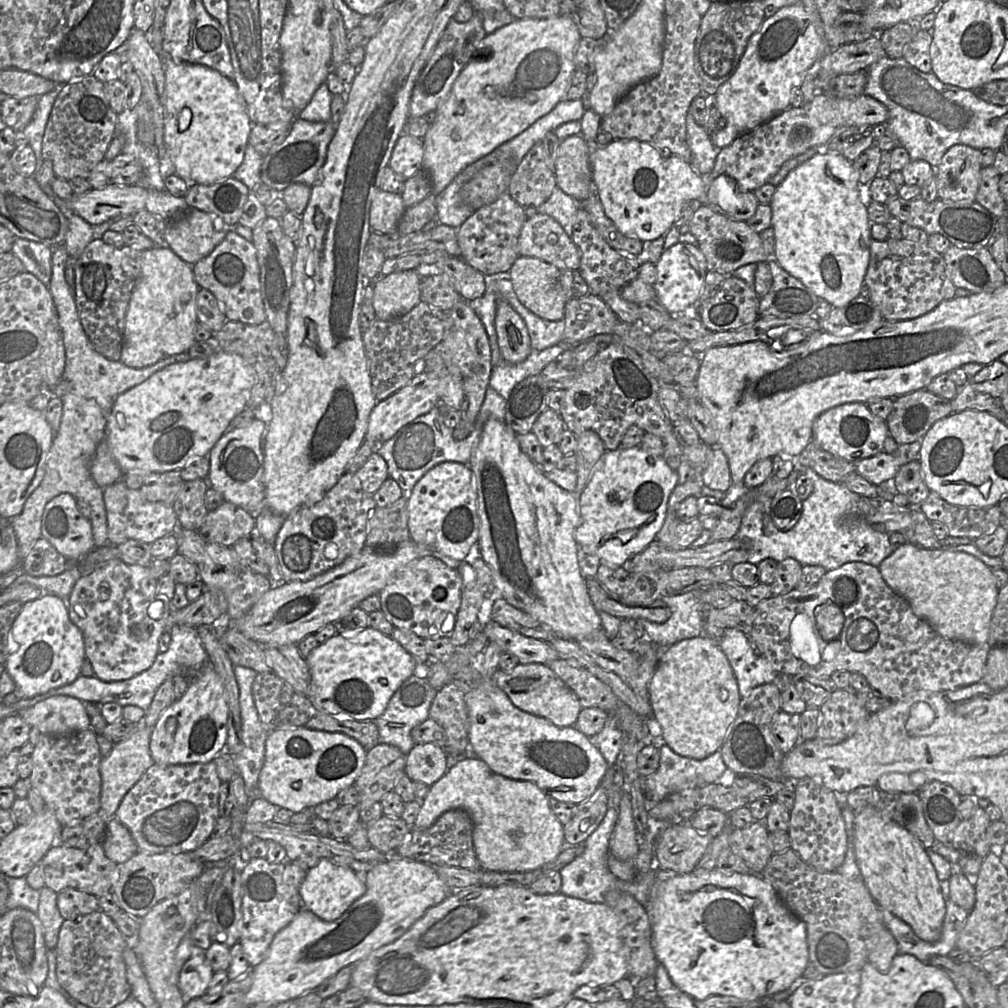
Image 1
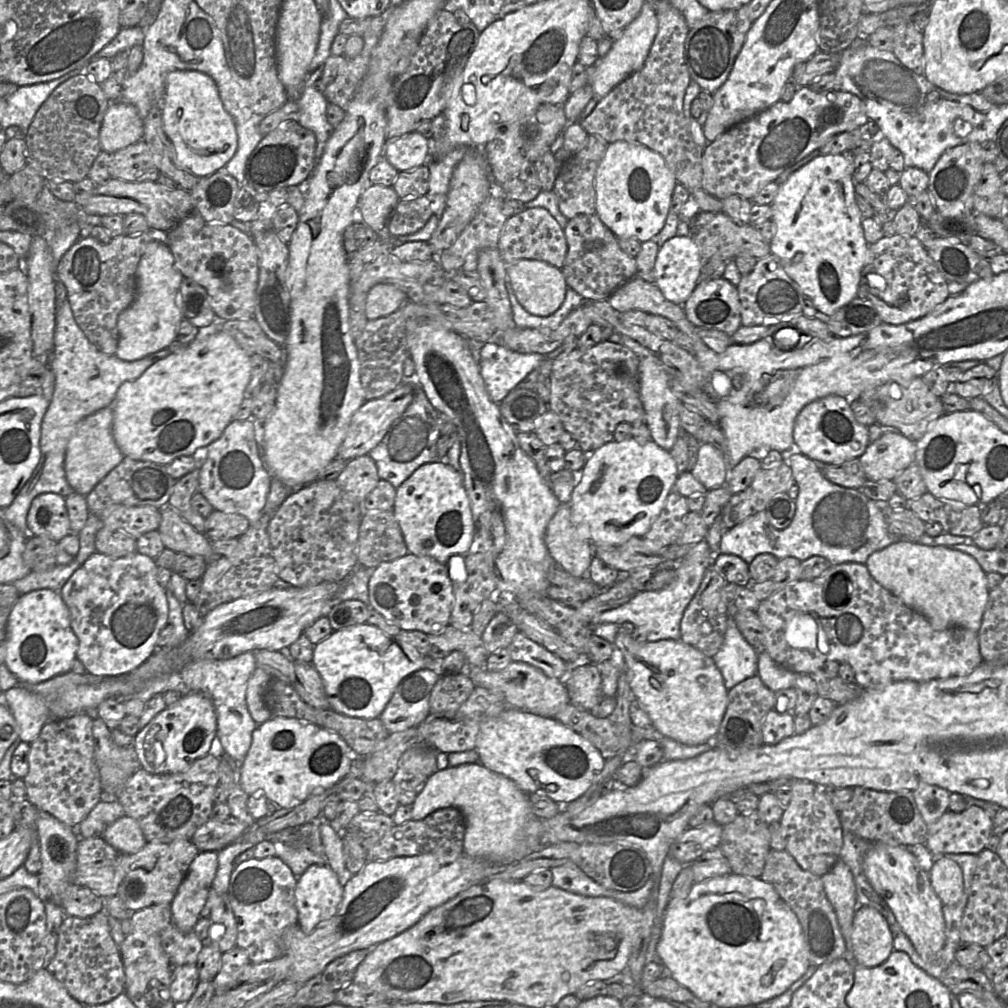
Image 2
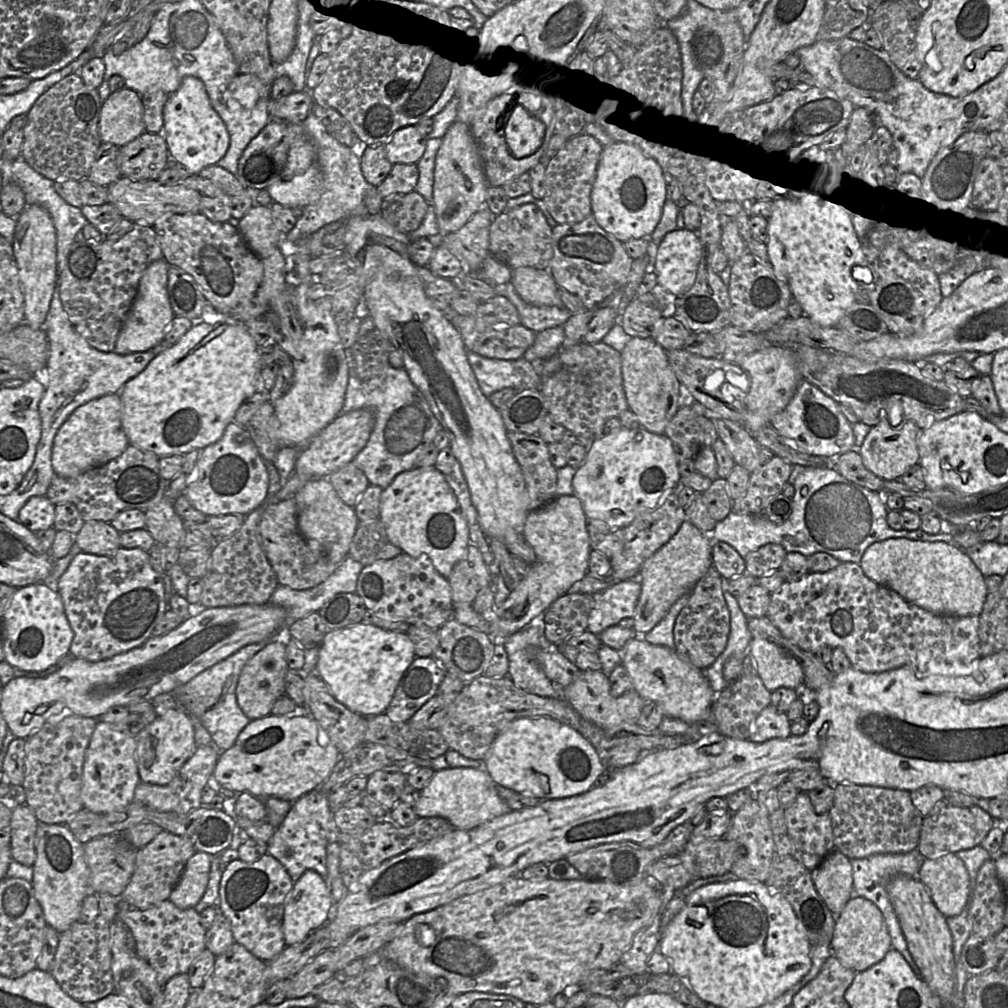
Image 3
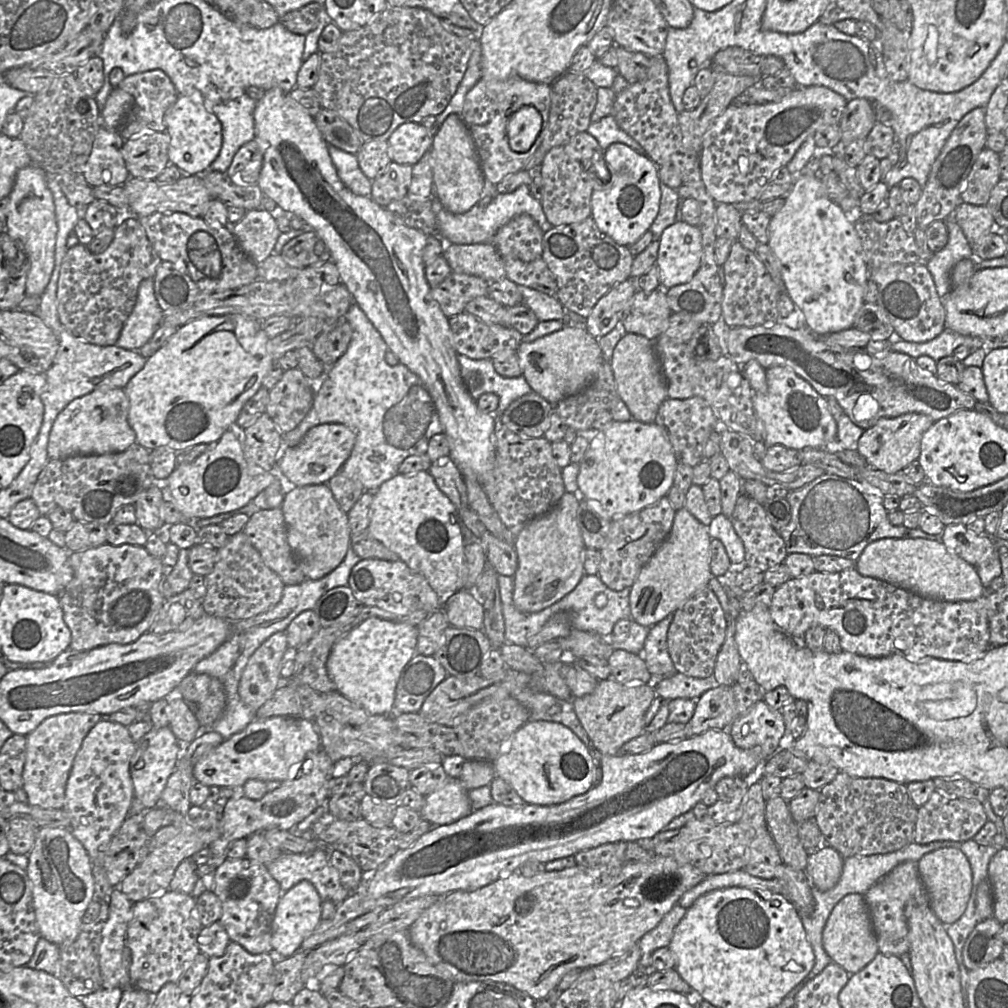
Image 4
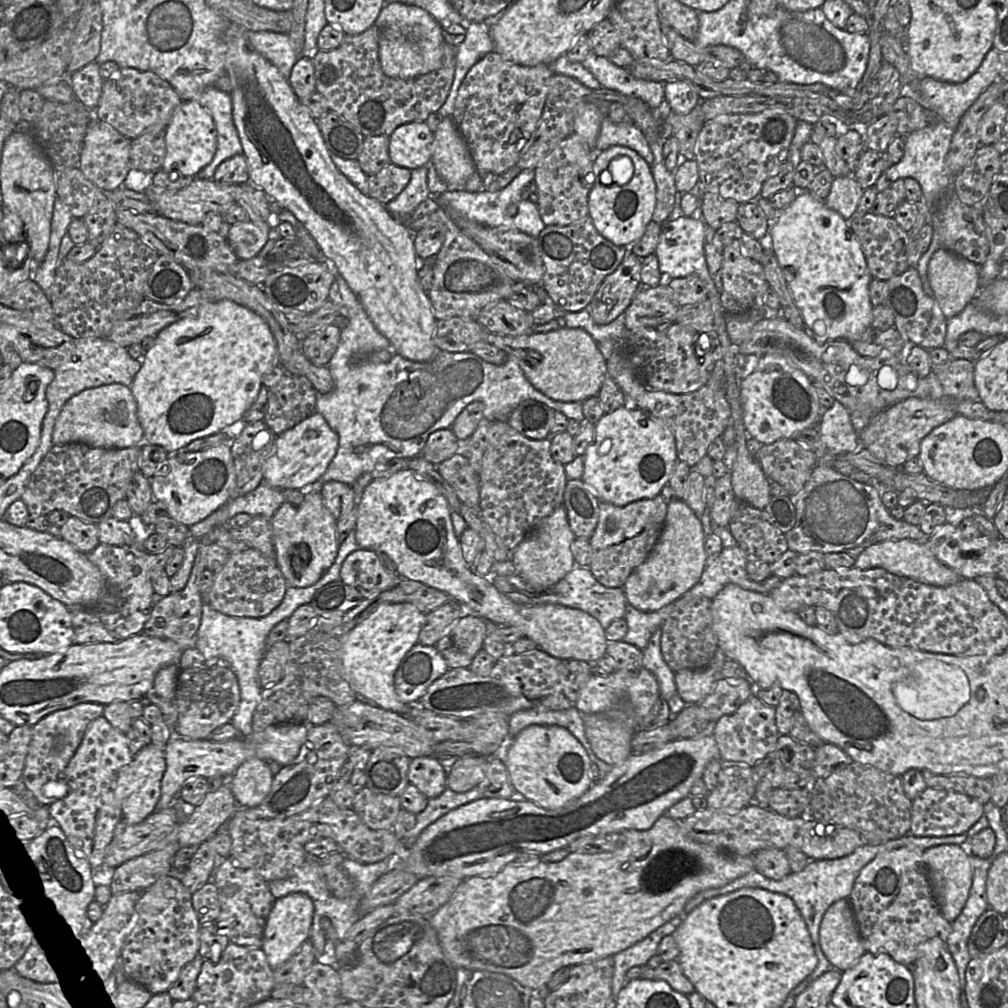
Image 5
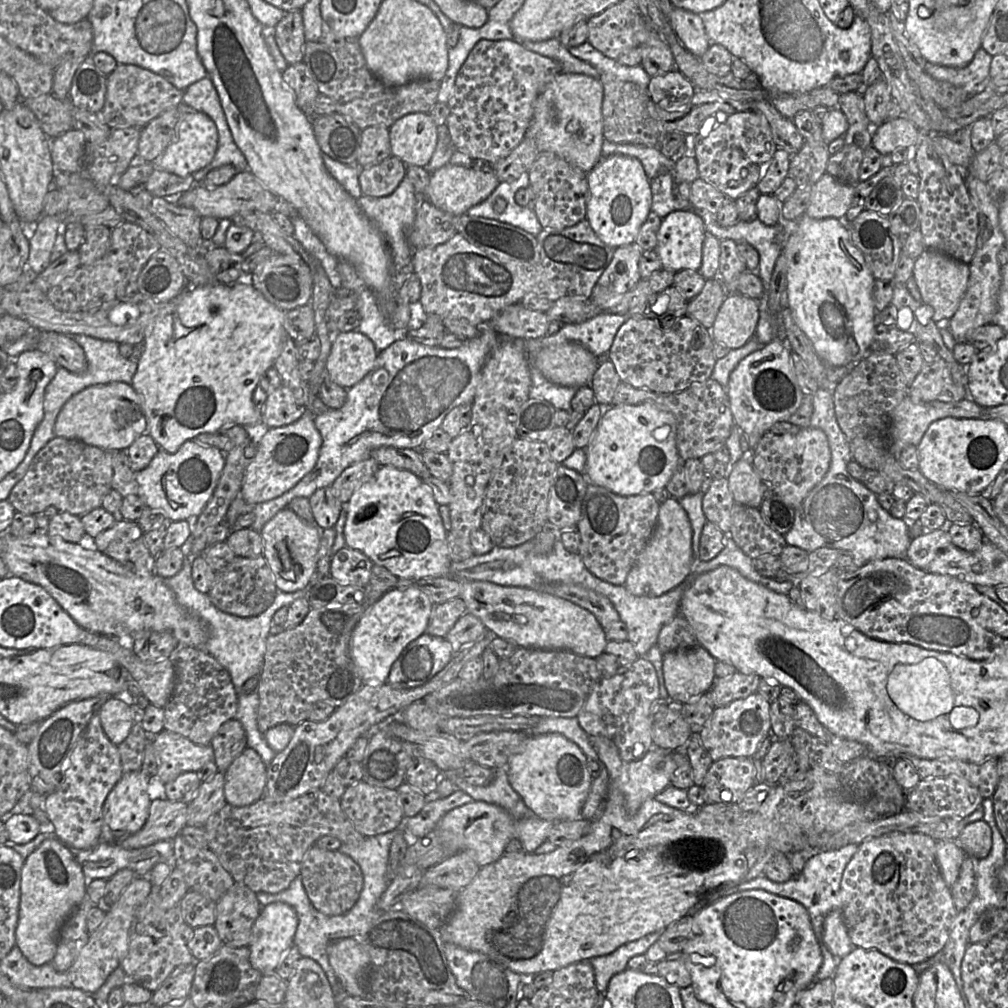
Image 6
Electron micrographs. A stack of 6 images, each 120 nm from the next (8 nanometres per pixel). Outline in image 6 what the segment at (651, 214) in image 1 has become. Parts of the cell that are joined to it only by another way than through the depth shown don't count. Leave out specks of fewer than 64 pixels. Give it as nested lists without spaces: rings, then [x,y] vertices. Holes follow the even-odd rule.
[[[615,154],[601,160],[587,173],[586,219],[597,237],[612,249],[635,242],[651,210],[652,192],[642,163],[635,157]]]

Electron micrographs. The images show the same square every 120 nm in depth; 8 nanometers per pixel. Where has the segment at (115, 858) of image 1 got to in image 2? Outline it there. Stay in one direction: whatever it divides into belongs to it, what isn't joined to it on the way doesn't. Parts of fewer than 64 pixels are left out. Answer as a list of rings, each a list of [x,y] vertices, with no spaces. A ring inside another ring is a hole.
[[[123,816],[112,823],[101,837],[116,850],[132,855],[147,843],[139,823],[129,816]]]

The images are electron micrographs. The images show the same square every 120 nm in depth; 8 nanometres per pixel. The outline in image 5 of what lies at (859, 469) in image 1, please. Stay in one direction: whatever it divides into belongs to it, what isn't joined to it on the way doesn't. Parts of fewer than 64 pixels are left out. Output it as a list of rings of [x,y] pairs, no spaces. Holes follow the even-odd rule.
[[[910,397],[877,413],[860,432],[860,445],[872,453],[883,463],[892,467],[902,467],[903,464],[919,455],[921,440],[934,428],[954,418],[956,412],[941,402],[929,398]]]

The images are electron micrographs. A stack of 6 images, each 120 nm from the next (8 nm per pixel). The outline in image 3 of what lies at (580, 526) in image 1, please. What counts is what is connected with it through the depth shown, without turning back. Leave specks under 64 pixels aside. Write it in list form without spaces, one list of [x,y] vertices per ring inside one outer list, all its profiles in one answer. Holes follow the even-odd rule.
[[[620,427],[604,434],[588,448],[582,465],[577,469],[572,487],[582,503],[587,519],[604,521],[612,529],[623,529],[638,515],[654,510],[668,494],[678,491],[680,474],[675,452],[670,439],[664,434],[655,434],[643,427],[627,429]]]

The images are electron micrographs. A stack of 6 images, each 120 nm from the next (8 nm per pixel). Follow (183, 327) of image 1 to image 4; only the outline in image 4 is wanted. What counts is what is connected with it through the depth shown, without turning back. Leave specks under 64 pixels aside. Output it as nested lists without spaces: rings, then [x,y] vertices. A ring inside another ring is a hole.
[[[147,278],[140,283],[136,303],[116,345],[138,352],[162,325],[163,316],[164,311],[159,306],[154,293],[154,278]]]

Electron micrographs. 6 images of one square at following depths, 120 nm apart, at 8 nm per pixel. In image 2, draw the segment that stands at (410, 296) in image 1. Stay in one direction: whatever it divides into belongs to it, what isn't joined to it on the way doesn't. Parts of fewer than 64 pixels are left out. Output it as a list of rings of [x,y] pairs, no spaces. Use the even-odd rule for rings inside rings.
[[[393,284],[374,285],[366,294],[365,315],[368,320],[390,315],[410,301],[405,292]]]

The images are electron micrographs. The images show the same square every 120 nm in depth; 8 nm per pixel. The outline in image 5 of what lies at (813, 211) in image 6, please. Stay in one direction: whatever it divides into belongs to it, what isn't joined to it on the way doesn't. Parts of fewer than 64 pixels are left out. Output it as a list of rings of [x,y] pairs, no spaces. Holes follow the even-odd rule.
[[[852,174],[834,177],[824,203],[844,220],[850,220],[853,218],[864,191]]]

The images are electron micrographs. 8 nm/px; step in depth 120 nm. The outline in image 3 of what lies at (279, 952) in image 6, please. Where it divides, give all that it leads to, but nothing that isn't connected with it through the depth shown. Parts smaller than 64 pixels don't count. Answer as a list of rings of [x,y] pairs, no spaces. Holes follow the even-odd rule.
[[[306,870],[293,884],[283,914],[283,935],[286,946],[302,942],[311,932],[325,925],[332,917],[335,902],[326,880],[314,870]]]

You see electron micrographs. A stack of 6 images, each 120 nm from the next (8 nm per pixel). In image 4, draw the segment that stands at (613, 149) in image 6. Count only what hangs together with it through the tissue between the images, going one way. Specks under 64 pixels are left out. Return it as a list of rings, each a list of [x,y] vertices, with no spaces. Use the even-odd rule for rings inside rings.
[[[612,115],[590,123],[586,132],[598,142],[602,150],[606,150],[613,143],[622,143],[633,149],[636,153],[647,156],[642,146],[618,127]]]

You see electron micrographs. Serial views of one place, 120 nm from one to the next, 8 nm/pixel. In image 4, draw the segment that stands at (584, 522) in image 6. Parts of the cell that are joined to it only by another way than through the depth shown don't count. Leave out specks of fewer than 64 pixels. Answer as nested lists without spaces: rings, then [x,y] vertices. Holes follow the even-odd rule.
[[[662,497],[653,505],[637,512],[611,519],[607,541],[599,550],[601,559],[597,575],[601,581],[615,591],[631,587],[641,568],[668,537],[675,513],[668,498]]]

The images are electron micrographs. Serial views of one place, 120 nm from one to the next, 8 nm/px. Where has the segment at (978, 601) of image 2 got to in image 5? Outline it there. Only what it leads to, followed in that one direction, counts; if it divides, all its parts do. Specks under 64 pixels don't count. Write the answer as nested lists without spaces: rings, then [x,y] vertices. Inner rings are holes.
[[[910,539],[887,540],[871,545],[856,558],[854,567],[860,570],[883,568],[892,574],[937,587],[946,587],[962,579],[954,570],[941,563],[926,543]]]

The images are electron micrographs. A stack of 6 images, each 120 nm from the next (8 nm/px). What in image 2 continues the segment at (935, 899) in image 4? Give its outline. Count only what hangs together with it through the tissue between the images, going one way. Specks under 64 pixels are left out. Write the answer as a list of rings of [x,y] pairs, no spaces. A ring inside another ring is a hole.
[[[935,856],[928,873],[931,886],[943,905],[956,904],[963,895],[963,874],[959,865],[946,856]]]

